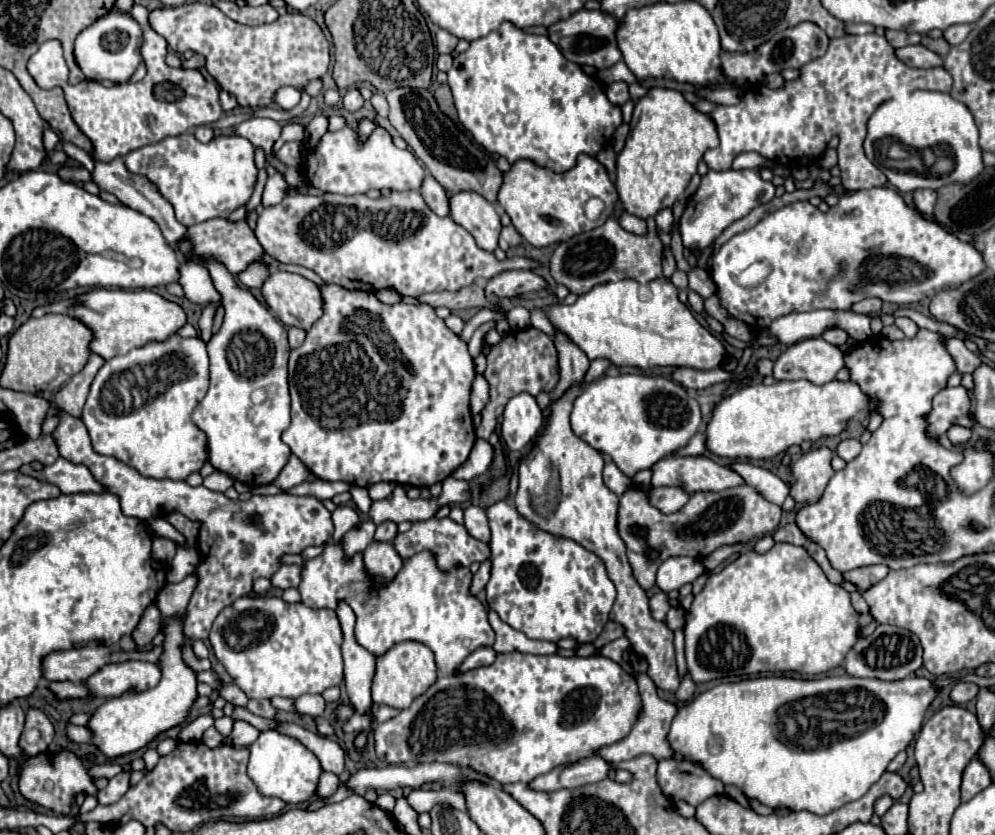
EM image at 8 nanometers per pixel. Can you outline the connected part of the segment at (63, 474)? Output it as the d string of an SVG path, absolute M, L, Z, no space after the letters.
M58 458L52 466L46 466L42 472L36 472L32 466L22 466L20 472L30 474L42 482L56 484L60 488L60 492L64 492L64 494L106 492L106 486L102 482L98 482L86 466L68 462L64 458Z

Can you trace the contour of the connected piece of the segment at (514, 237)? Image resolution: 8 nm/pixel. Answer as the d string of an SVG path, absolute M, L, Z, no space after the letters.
M506 226L506 228L502 228L502 232L500 232L498 246L500 246L502 250L508 250L510 246L516 246L520 240L522 240L522 236L516 232L516 228L514 228L514 226Z

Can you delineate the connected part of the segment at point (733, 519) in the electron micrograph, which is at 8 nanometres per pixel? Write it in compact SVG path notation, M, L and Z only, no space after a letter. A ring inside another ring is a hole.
M748 484L720 490L692 494L684 510L674 514L662 514L648 502L648 494L642 486L632 486L620 496L618 508L618 532L628 548L628 560L634 570L634 578L644 590L650 590L656 580L658 566L670 556L704 558L724 544L750 542L756 536L774 532L780 522L776 504L768 502L758 490ZM704 516L704 526L698 526Z

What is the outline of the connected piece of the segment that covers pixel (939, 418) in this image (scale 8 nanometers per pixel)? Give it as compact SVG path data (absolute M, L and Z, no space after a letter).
M964 386L944 388L934 396L932 410L926 416L926 436L940 440L954 424L972 430L976 418L970 408L970 396Z

